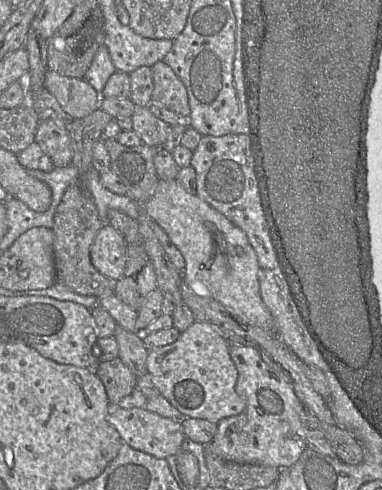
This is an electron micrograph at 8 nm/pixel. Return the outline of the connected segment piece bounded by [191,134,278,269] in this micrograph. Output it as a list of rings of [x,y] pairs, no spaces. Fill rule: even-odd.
[[[248,134],[202,136],[193,151],[191,166],[196,173],[196,191],[199,198],[244,231],[257,255],[260,268],[277,268],[278,263],[257,190]]]

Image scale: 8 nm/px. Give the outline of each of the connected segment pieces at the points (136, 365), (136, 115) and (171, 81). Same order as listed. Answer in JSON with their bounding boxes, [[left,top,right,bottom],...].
[[114,325,149,377],[131,107,172,147],[150,61,190,119]]

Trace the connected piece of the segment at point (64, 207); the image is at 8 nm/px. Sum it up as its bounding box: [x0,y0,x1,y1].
[53,185,113,297]

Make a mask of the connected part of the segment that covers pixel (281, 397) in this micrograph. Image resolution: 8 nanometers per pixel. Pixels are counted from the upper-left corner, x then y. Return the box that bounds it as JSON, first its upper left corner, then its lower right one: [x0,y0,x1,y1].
[211,344,307,468]

